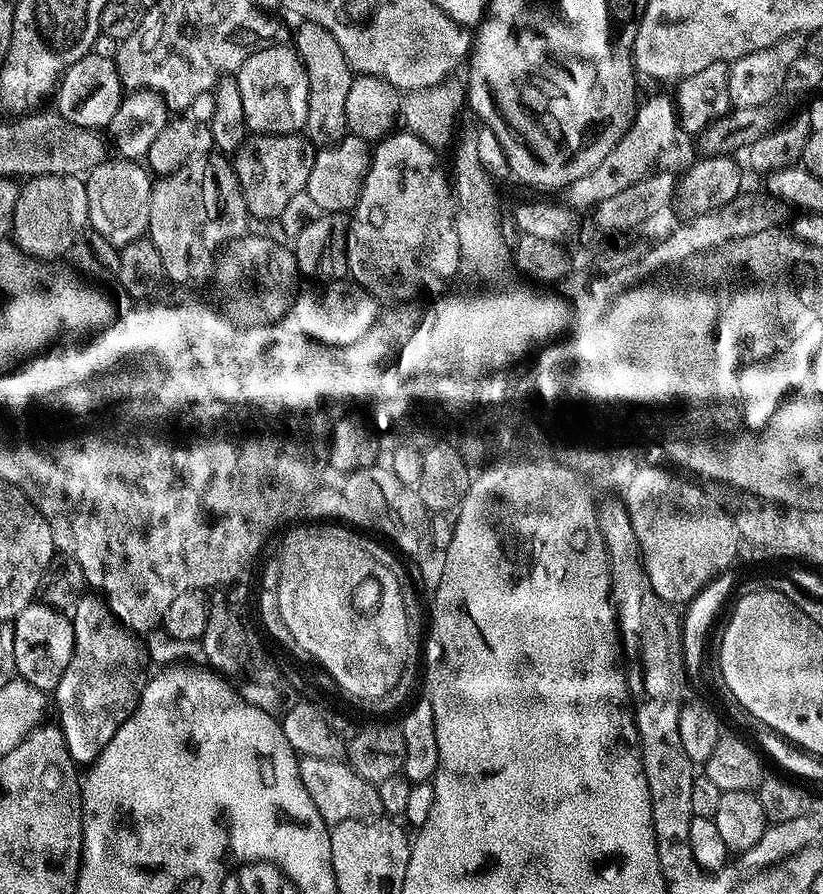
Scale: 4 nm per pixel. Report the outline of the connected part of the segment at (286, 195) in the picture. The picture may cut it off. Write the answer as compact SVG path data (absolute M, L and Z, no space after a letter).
M252 134L245 138L234 154L236 181L242 190L246 210L253 221L279 221L283 208L304 191L310 176L314 155L313 145L303 135L262 136Z

